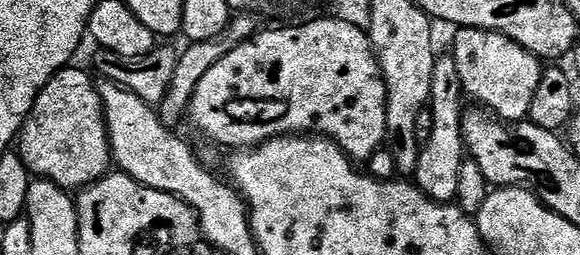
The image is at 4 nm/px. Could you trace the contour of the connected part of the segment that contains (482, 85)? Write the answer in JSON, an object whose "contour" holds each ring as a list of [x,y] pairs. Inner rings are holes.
{"contour":[[[470,28],[459,29],[450,54],[456,60],[460,87],[467,99],[477,100],[481,109],[505,122],[520,122],[527,117],[540,81],[540,58],[500,33]]]}

